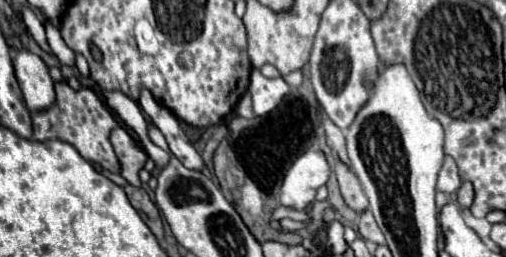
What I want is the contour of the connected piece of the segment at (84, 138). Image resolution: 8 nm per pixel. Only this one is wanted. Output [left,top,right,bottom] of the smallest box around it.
[32,81,120,173]

